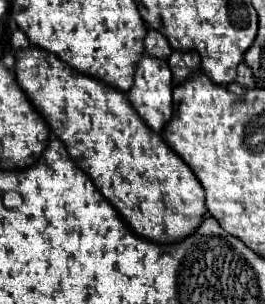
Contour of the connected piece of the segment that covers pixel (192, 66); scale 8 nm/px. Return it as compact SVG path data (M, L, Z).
M175 51L169 59L167 59L167 65L171 67L173 71L173 77L175 77L175 85L183 83L183 79L189 79L195 71L201 69L201 59L197 53L193 51L187 51L187 53L181 53L181 51Z

